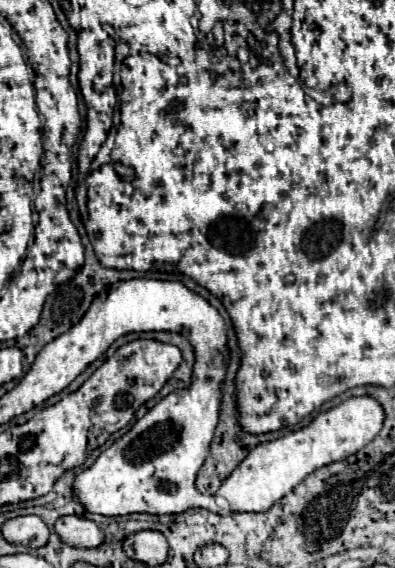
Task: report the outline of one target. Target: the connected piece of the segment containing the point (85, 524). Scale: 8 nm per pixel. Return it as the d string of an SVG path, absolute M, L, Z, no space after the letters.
M62 516L54 526L60 540L74 548L96 548L104 542L104 532L100 526L88 518Z

